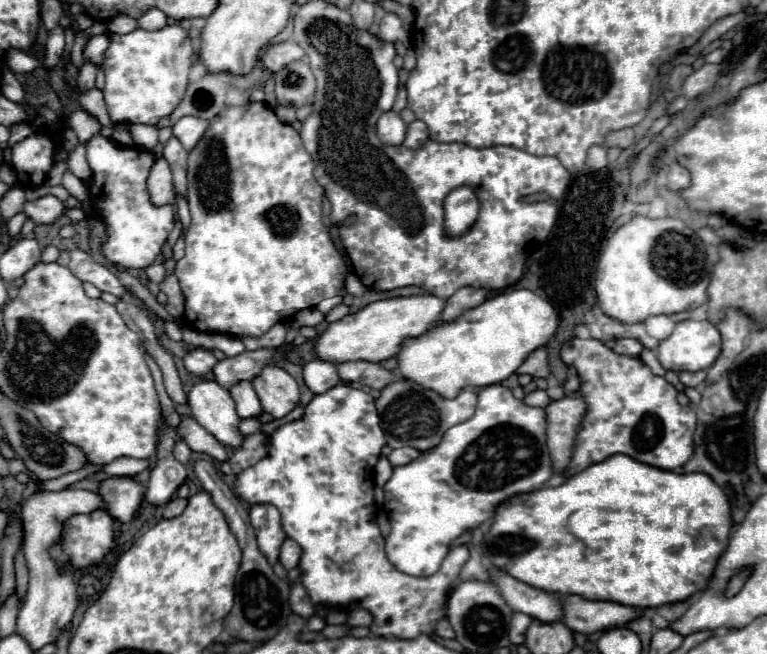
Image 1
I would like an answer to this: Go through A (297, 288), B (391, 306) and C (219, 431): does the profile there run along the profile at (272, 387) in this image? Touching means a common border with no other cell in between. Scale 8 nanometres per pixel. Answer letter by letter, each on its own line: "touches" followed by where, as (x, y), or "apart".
A: apart
B: apart
C: apart

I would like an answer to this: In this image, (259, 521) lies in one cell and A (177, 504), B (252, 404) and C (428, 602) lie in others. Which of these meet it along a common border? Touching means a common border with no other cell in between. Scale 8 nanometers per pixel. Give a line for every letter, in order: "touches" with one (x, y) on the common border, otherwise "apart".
A: apart
B: apart
C: touches (279, 513)

